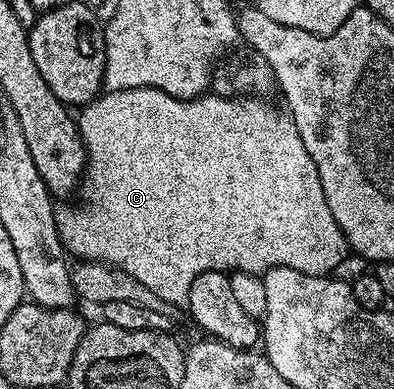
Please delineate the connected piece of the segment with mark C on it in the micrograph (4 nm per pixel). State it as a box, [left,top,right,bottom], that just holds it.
[55,86,350,308]

